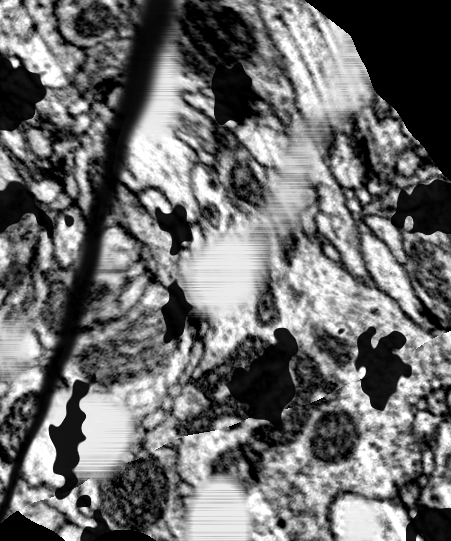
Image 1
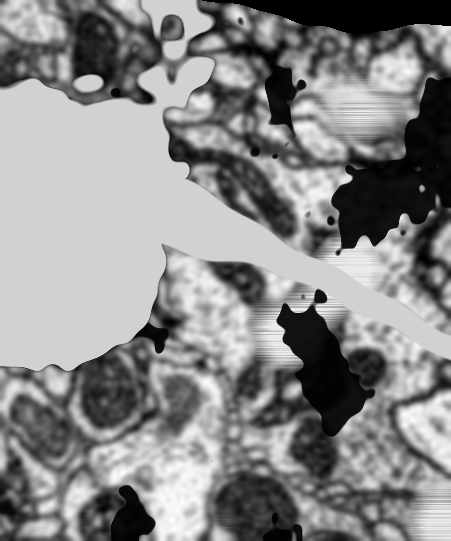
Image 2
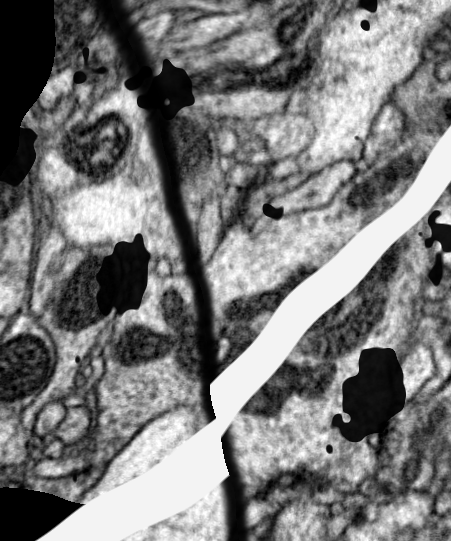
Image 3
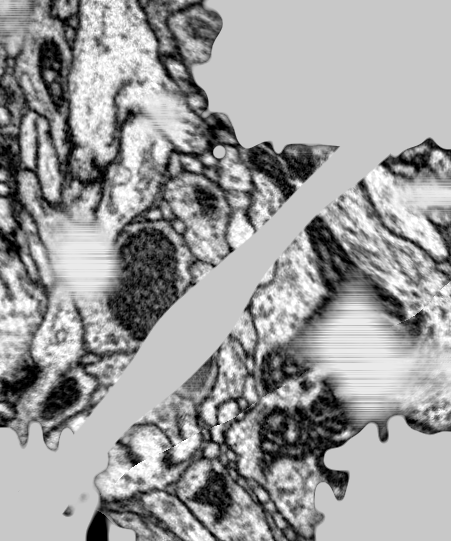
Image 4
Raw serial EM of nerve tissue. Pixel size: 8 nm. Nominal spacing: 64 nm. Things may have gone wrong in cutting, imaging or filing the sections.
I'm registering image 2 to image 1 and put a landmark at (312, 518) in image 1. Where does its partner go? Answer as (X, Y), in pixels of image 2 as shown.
(393, 447)

